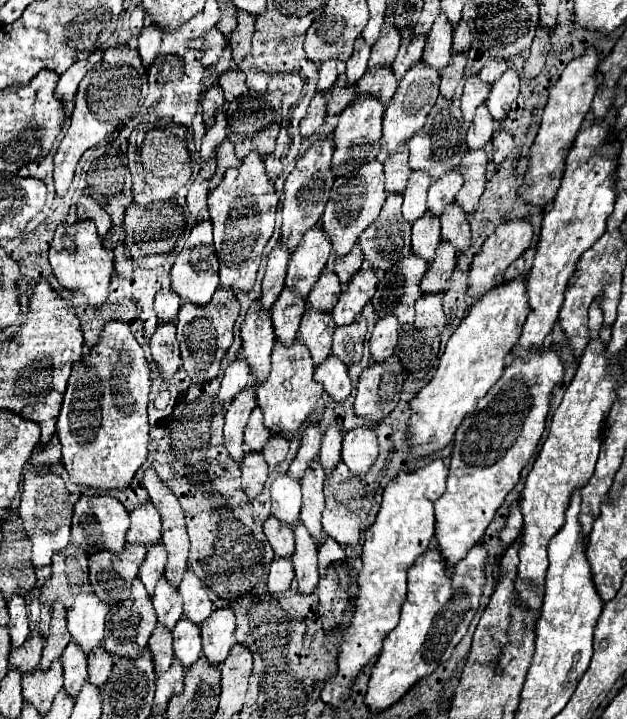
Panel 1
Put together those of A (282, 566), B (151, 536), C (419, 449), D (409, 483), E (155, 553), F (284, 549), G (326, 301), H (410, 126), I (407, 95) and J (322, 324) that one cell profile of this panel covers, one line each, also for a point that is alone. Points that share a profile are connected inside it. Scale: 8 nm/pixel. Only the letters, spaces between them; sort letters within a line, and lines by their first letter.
A
B
C
D
E
F
G
H I
J

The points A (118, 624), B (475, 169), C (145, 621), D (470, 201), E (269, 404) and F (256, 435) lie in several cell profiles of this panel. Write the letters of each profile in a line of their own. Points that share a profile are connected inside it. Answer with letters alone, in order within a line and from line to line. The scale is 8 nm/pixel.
A C
B D
E
F

